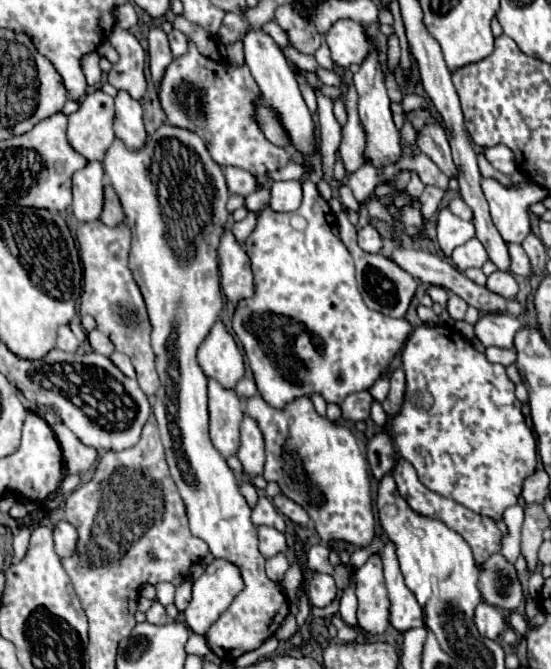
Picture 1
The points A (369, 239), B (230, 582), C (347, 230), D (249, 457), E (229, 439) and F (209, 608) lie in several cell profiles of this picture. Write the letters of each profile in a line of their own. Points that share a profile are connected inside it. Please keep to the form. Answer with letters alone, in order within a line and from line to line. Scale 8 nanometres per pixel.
A
B F
C
D
E

